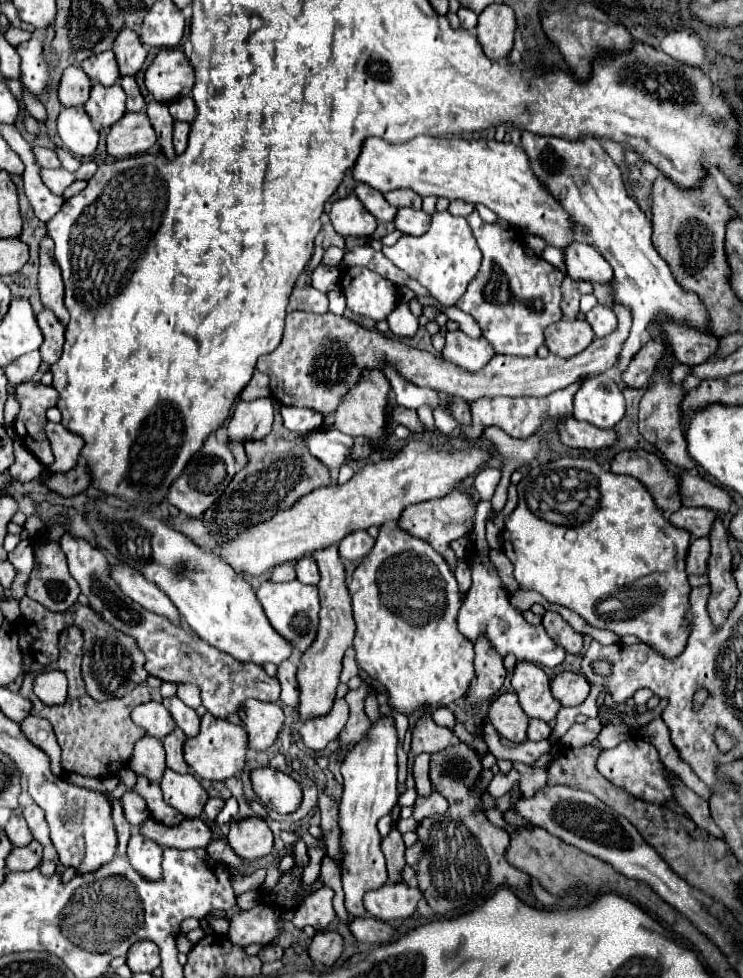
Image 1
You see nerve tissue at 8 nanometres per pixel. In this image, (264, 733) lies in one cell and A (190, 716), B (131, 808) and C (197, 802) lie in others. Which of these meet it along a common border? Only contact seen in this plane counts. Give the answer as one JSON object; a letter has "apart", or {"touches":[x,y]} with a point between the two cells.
{"A":"apart","B":"apart","C":"apart"}

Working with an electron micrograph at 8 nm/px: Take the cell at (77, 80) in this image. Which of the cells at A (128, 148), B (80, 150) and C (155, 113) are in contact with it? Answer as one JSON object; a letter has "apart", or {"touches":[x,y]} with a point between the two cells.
{"A":"apart","B":{"touches":[73,106]},"C":"apart"}

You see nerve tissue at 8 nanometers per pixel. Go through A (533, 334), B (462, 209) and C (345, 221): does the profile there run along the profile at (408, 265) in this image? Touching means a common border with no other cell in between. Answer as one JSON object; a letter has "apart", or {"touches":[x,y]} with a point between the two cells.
{"A":{"touches":[481,258]},"B":{"touches":[455,215]},"C":"apart"}

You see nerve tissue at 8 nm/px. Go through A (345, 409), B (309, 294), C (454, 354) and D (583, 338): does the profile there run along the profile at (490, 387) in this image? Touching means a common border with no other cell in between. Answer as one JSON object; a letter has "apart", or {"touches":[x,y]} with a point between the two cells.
{"A":{"touches":[352,388]},"B":{"touches":[308,311]},"C":{"touches":[463,367]},"D":{"touches":[573,355]}}

